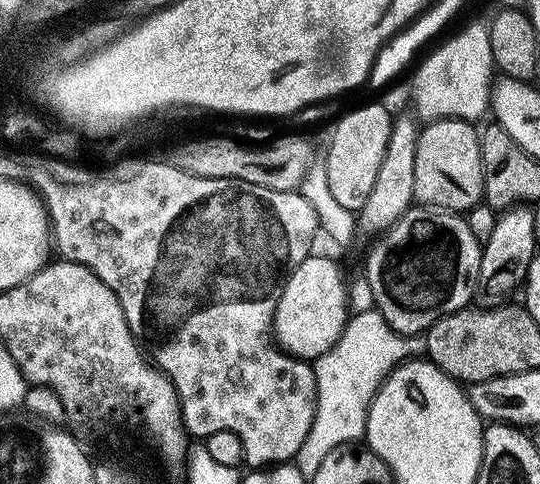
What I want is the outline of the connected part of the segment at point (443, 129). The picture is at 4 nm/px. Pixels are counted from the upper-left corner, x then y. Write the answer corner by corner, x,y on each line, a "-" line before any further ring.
447,117
427,122
417,135
414,151
413,195
421,206
467,214
484,199
480,133
471,121

